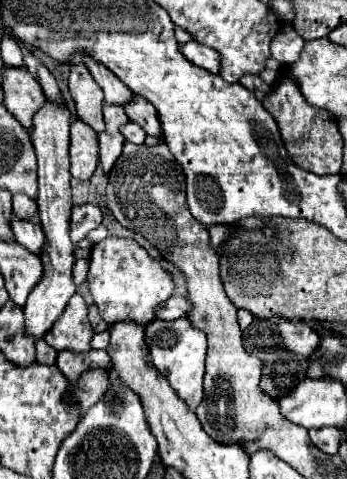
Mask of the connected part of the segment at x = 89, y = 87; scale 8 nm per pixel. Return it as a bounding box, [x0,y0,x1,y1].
[69,62,105,132]

